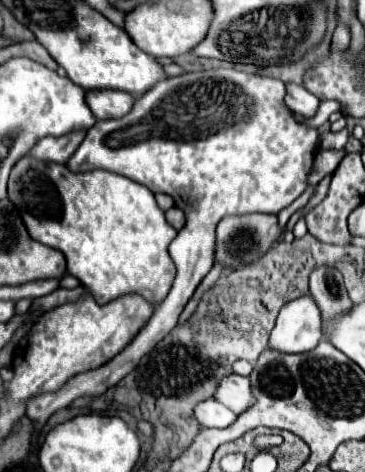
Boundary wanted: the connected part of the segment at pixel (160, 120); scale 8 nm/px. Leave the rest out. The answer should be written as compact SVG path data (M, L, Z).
M235 69L189 71L159 81L155 89L149 89L135 101L135 109L131 109L127 117L97 121L87 131L87 137L67 163L71 171L91 171L93 167L125 175L153 193L171 195L175 207L185 213L185 225L169 245L169 255L177 267L177 275L171 293L155 307L149 323L117 357L99 369L75 375L57 393L45 393L27 403L27 417L39 425L35 445L51 413L69 407L79 397L95 399L103 395L177 325L177 319L193 297L195 287L213 267L215 227L221 217L241 213L279 213L297 199L295 173L301 175L301 169L289 165L289 175L283 173L283 165L279 165L281 171L273 167L273 135L275 131L281 135L281 127L285 131L285 125L287 135L295 133L295 147L303 147L305 157L303 175L309 177L319 133L315 127L305 123L301 123L301 131L295 131L295 117L285 107L283 97L285 83L279 79Z

